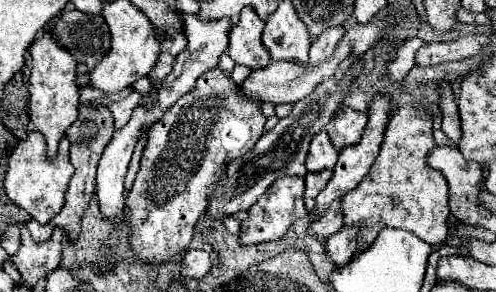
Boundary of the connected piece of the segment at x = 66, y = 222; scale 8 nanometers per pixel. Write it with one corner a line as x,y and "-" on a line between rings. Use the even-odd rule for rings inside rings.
92,103
80,105
78,119
66,131
66,135
70,139
70,161
76,171
74,171
68,191
66,191
66,203
64,203
62,211
58,213
58,217
52,219
52,223
66,229
72,239
78,237
78,231
80,231
78,223
82,219
82,211
88,207
90,197
96,187
96,165
98,165
98,159
100,159
106,143
112,139
112,133
114,133
114,119
112,119
110,109
106,105
92,105

